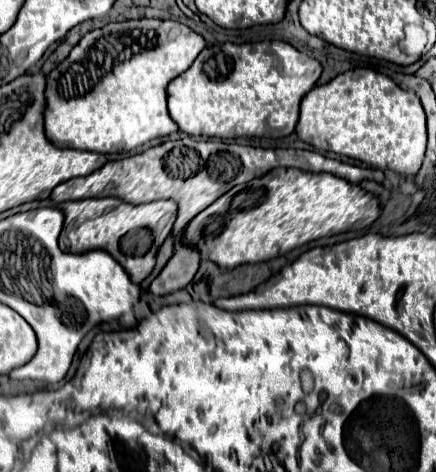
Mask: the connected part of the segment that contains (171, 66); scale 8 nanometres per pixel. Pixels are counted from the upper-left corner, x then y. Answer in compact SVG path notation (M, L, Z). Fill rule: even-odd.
M139 18L139 20L125 20L125 22L115 22L115 24L107 24L99 30L87 32L81 42L71 50L71 54L55 68L47 74L47 110L45 110L45 134L47 138L59 146L59 148L77 148L77 150L91 150L91 152L101 152L101 154L119 154L119 152L129 152L153 138L163 138L169 136L173 132L179 132L179 126L171 120L169 110L167 110L167 86L169 82L183 74L199 56L199 52L207 46L207 42L203 40L203 36L199 36L197 32L193 32L189 26L181 24L181 22L173 22L173 20L149 20L149 18Z

